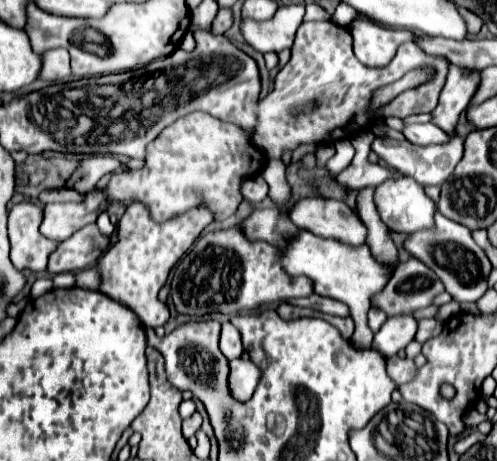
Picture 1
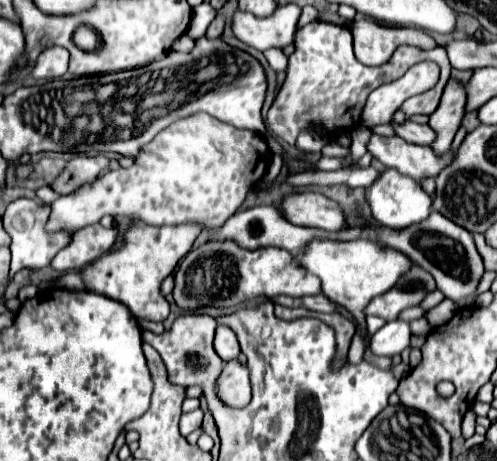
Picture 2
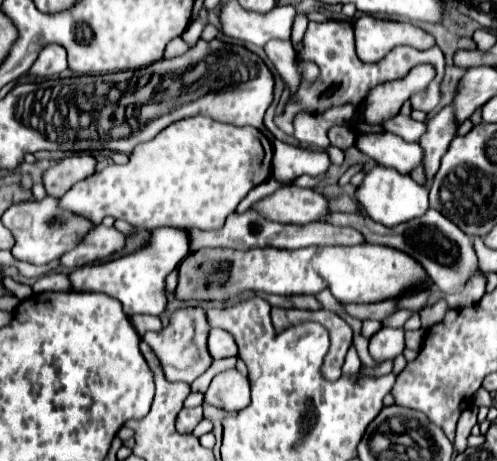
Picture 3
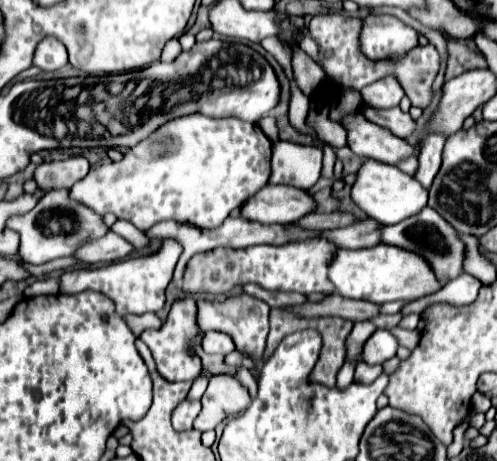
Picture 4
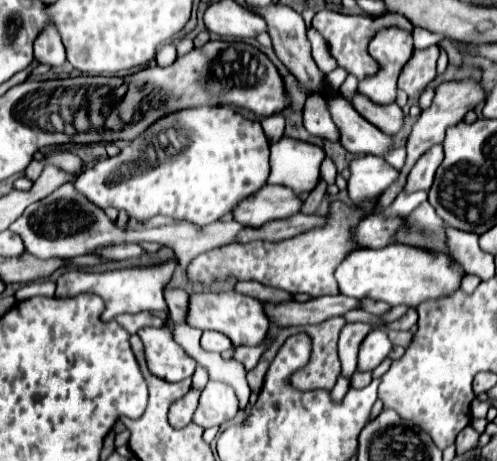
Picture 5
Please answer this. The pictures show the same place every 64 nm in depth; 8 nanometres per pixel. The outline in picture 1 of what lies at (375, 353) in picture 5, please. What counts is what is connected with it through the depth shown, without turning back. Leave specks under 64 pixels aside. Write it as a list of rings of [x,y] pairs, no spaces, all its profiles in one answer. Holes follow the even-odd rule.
[[[402,314],[388,318],[382,326],[382,330],[374,336],[372,348],[380,352],[384,358],[396,356],[400,350],[404,350],[416,334],[416,320],[412,314]]]

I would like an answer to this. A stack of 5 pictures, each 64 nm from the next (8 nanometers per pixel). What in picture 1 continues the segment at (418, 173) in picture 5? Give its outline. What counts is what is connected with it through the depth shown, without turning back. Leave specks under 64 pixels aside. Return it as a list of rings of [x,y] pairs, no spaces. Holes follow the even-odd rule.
[[[450,64],[446,86],[440,92],[440,102],[432,112],[432,124],[442,128],[444,132],[452,132],[454,136],[458,116],[468,108],[470,98],[476,92],[478,80],[480,80],[478,72],[464,74],[464,70]]]

